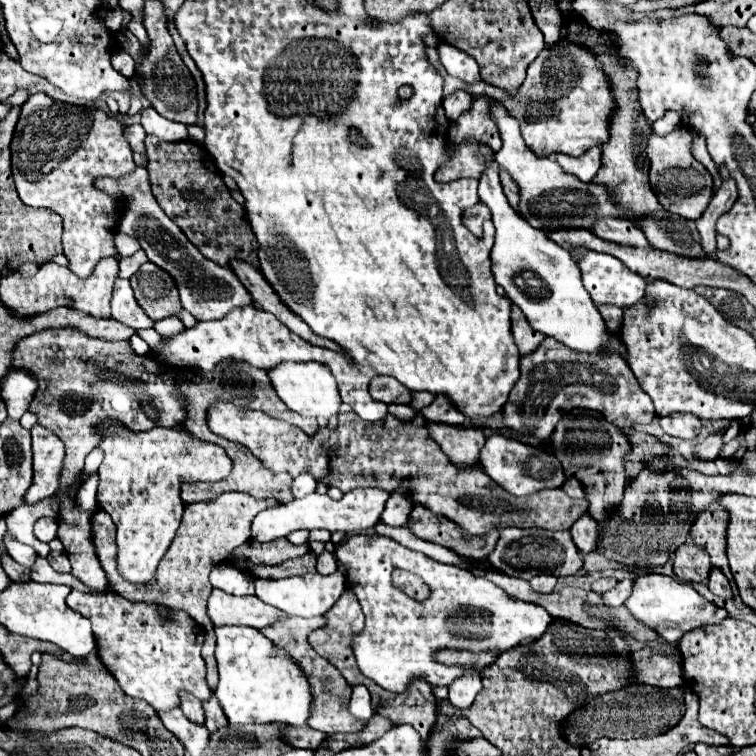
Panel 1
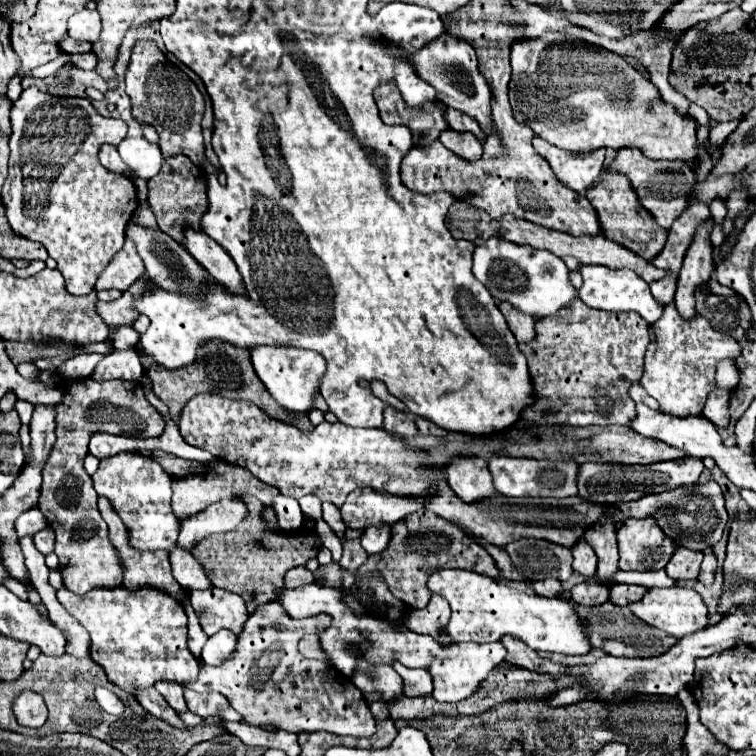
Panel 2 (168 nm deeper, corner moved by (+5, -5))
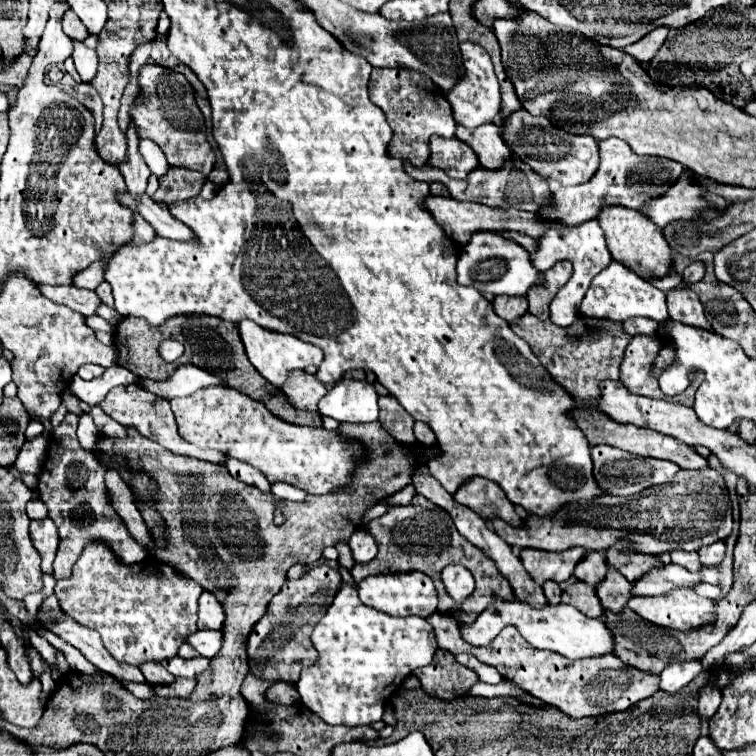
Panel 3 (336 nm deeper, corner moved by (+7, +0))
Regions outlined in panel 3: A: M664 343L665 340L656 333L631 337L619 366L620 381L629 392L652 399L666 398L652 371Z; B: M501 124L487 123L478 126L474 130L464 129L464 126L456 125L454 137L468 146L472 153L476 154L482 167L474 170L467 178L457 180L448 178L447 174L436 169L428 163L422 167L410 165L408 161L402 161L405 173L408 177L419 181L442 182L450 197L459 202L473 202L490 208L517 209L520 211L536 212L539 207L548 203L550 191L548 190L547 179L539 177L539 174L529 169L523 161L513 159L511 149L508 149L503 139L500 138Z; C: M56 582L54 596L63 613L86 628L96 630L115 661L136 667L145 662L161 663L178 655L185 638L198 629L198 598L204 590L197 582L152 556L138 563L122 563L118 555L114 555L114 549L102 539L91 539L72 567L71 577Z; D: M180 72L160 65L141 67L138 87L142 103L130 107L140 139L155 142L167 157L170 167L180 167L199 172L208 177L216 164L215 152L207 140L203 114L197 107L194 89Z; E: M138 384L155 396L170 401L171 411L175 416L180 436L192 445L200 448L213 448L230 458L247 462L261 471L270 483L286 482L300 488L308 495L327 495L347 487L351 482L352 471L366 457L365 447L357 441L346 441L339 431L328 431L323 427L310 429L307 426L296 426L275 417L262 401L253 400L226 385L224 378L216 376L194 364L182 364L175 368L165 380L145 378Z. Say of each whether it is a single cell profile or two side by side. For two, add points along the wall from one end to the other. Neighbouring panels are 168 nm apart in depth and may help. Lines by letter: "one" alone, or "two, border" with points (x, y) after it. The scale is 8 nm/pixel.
A: one
B: two, border (513, 159), (510, 159), (498, 169), (482, 167)
C: one
D: one
E: two, border (225, 385), (200, 387), (189, 395), (174, 397), (170, 401)

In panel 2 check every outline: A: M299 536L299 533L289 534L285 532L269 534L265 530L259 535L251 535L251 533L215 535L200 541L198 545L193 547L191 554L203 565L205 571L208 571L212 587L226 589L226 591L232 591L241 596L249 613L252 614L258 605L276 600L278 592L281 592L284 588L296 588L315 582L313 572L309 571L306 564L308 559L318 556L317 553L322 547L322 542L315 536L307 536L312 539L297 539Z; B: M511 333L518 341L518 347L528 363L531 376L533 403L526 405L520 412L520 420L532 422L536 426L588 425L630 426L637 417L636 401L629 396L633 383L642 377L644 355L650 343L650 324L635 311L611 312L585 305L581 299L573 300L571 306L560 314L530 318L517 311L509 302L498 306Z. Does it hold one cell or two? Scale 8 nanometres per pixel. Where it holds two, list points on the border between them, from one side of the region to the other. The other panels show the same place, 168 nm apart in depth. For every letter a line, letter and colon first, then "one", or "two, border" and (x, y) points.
A: two, border (305, 565), (292, 566), (283, 575), (284, 587)
B: two, border (536, 319), (533, 325), (535, 337), (531, 341), (518, 344)

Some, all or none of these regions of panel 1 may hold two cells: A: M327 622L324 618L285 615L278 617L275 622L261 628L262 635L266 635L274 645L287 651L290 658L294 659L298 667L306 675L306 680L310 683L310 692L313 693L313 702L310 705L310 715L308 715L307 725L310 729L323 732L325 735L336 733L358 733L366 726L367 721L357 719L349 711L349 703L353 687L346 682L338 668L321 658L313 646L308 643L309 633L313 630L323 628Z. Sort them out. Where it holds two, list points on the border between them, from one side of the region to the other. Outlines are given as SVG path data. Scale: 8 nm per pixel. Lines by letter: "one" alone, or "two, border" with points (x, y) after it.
A: one

